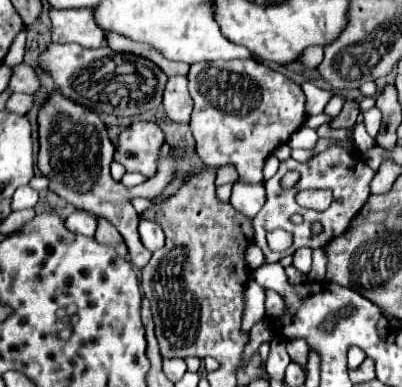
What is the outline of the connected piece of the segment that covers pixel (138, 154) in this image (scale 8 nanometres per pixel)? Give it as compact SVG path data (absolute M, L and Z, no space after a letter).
M137 121L125 127L119 135L121 137L115 143L115 161L127 171L137 171L151 179L157 171L159 149L165 143L165 133L161 127L151 121Z

